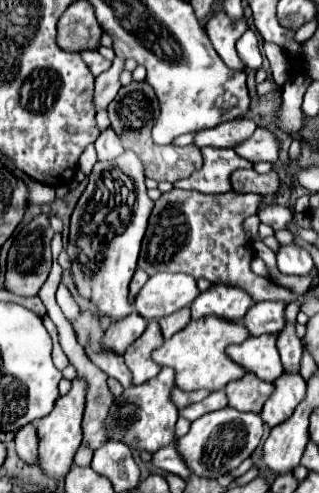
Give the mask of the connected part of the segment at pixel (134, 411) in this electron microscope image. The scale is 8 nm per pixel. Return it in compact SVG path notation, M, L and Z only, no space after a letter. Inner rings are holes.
M163 367L157 377L145 381L143 385L125 389L121 397L115 399L105 419L107 439L117 439L135 451L145 451L145 453L155 453L161 447L167 447L175 439L175 421L179 415L177 407L169 399L173 387L175 387L173 369Z

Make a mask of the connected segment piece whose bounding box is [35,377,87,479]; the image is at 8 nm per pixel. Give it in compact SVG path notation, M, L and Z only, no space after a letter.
M75 377L71 381L71 389L67 395L59 397L53 411L45 417L41 417L37 425L37 435L39 435L39 467L45 471L49 477L63 477L69 471L69 465L73 463L73 455L81 445L81 419L83 419L83 407L85 407L85 379Z

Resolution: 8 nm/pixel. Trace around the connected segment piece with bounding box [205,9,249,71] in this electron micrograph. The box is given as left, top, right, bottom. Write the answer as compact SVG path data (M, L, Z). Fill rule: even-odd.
M223 9L213 11L205 23L205 31L213 43L213 49L219 53L227 67L237 71L243 69L243 63L235 51L235 43L247 29L249 29L247 17L235 21Z

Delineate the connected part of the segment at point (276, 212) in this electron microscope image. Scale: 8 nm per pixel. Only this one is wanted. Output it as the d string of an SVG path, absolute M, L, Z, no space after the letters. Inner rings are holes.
M267 205L267 207L259 207L259 219L261 223L273 227L273 231L279 229L287 229L289 221L293 219L293 211L289 207L281 207L281 205Z

